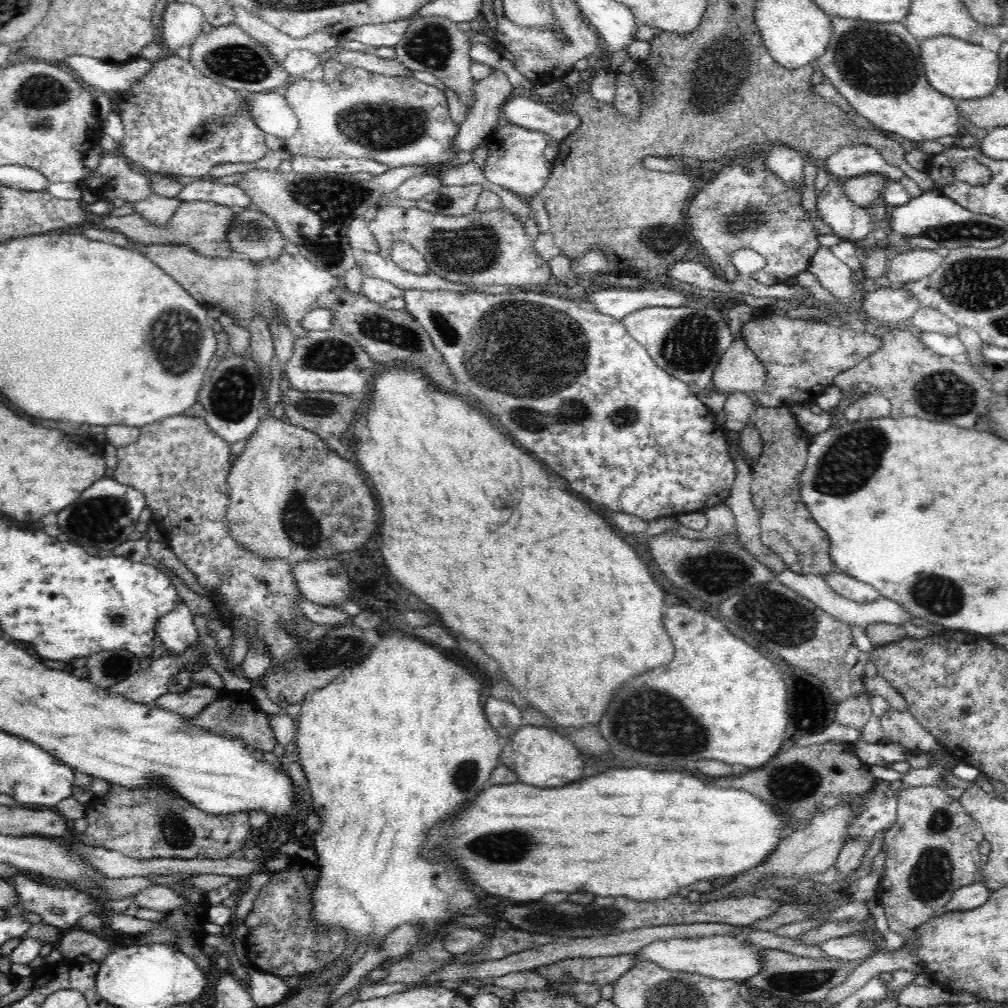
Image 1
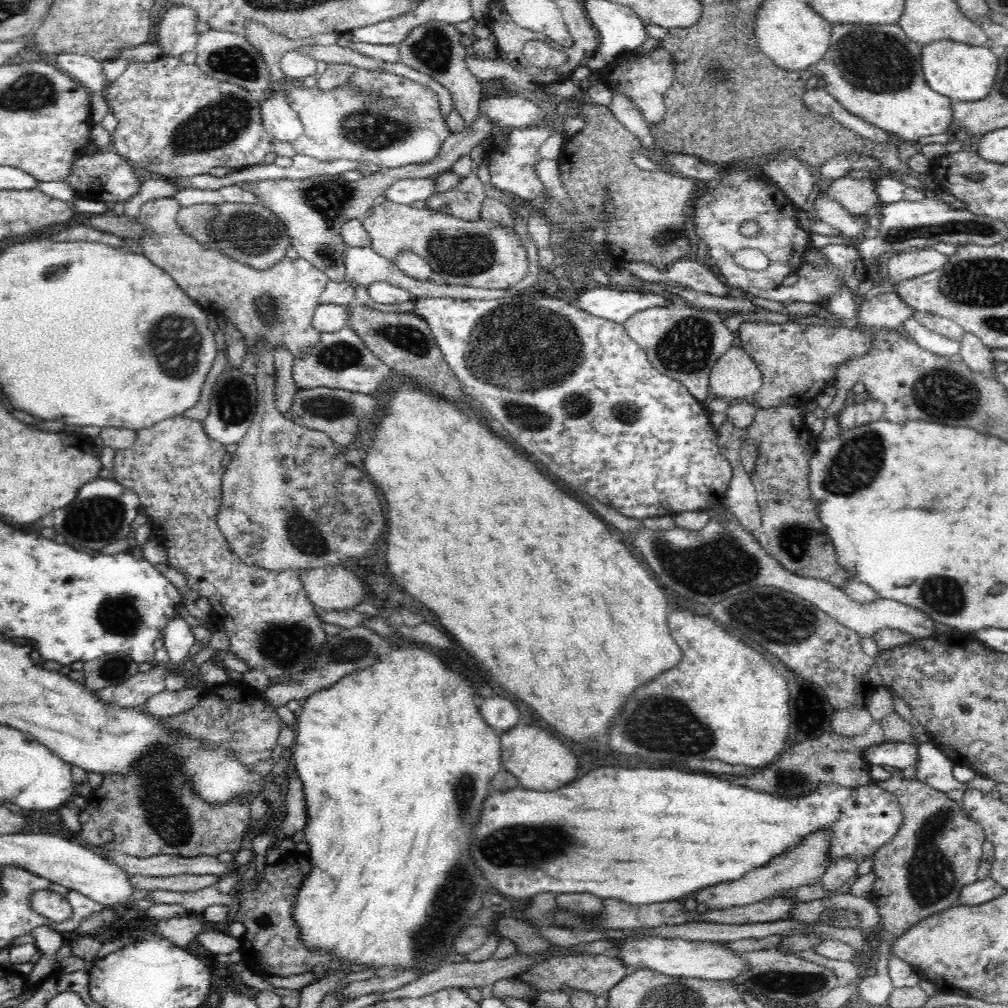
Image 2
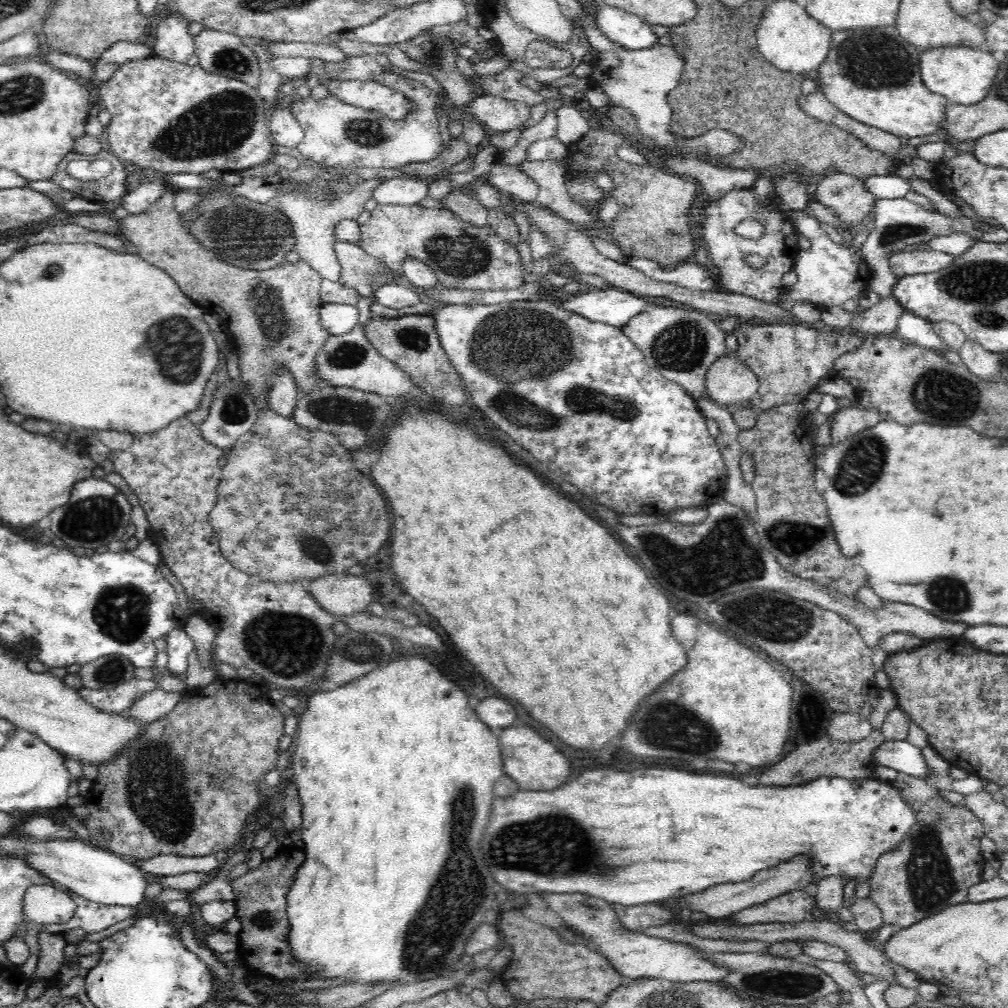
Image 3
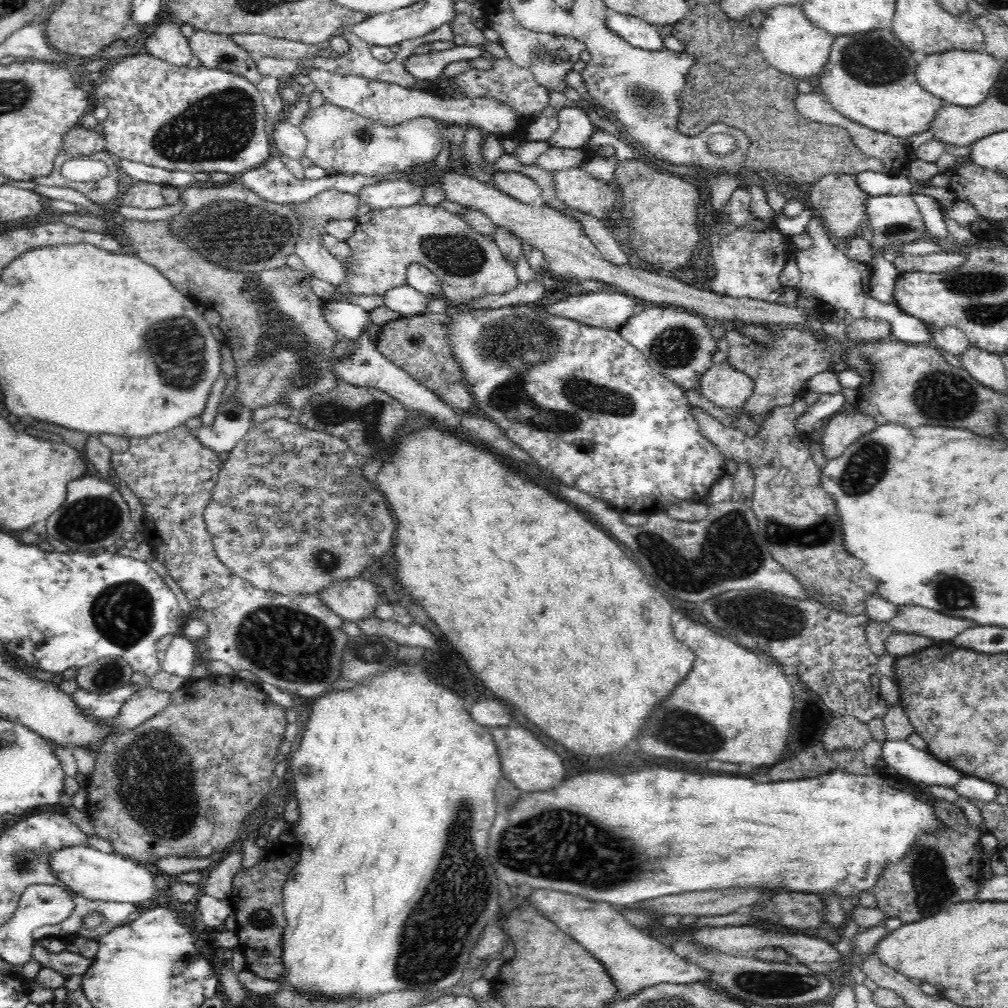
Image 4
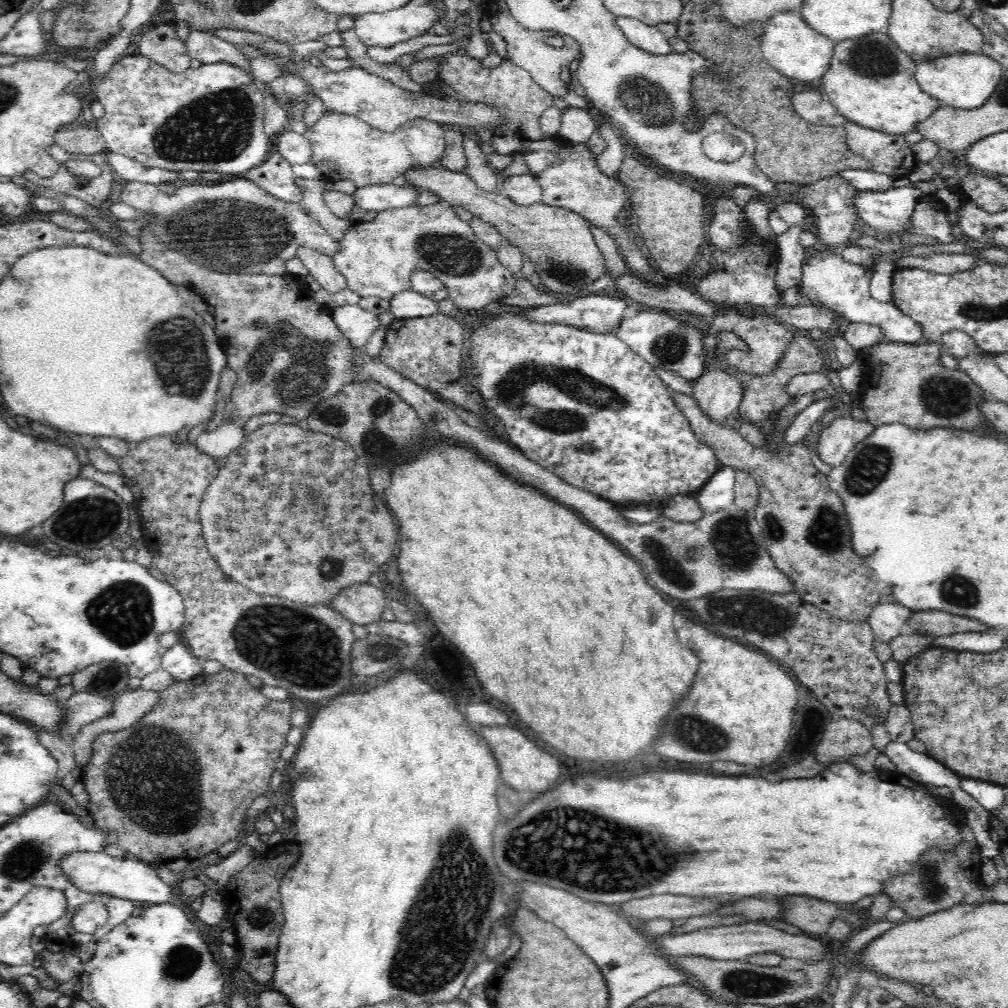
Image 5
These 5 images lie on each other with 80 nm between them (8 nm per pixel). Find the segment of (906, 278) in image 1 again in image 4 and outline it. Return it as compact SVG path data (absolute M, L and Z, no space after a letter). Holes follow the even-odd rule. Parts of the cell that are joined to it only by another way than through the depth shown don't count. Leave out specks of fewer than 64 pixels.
M930 253L926 255L902 254L893 263L900 273L920 271L925 273L946 273L966 262L967 256L959 253Z

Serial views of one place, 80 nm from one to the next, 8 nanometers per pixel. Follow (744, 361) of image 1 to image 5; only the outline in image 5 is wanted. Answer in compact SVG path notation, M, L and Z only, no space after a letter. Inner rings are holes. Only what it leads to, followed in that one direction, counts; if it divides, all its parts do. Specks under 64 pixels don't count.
M713 369L692 382L692 398L710 420L726 424L730 415L739 410L744 389L738 378Z

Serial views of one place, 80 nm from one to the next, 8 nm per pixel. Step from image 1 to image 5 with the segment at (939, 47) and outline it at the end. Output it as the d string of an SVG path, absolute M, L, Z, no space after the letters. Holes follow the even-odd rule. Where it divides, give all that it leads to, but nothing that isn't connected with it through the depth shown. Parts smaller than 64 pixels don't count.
M982 53L944 55L918 66L915 80L920 89L942 103L962 110L976 110L984 106L996 92L1006 71L992 57Z

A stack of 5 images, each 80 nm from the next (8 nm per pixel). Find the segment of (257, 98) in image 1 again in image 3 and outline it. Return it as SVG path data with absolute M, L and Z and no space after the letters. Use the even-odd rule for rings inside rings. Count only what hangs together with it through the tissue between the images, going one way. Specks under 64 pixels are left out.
M276 108L271 117L270 136L275 146L298 149L305 133L288 109Z

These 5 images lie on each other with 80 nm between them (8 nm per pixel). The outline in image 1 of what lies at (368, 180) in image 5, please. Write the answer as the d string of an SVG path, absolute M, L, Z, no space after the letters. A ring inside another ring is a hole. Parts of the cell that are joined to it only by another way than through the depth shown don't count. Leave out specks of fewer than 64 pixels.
M346 67L336 82L325 84L308 82L303 78L293 79L282 90L290 108L300 121L300 130L285 141L287 152L316 158L367 158L390 168L410 165L428 165L436 162L450 163L454 155L448 151L458 133L459 126L448 115L449 103L438 88L422 84L414 78L384 76L360 67Z

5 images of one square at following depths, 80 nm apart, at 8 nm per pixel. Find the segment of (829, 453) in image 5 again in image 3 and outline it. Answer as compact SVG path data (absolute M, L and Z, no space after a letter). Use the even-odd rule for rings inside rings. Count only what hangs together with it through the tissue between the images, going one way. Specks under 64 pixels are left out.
M857 404L840 408L830 418L829 446L839 445L847 438L876 426L881 420L876 409L866 409Z

